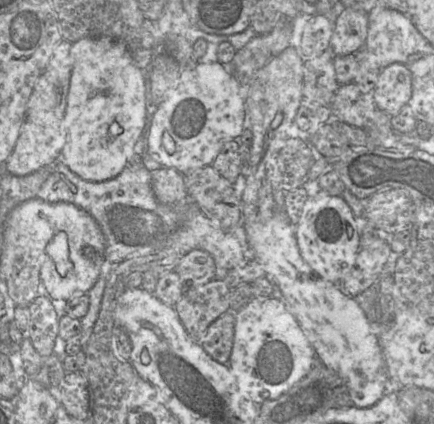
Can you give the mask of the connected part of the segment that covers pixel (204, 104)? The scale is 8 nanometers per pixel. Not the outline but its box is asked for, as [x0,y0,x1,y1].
[146,62,246,175]

